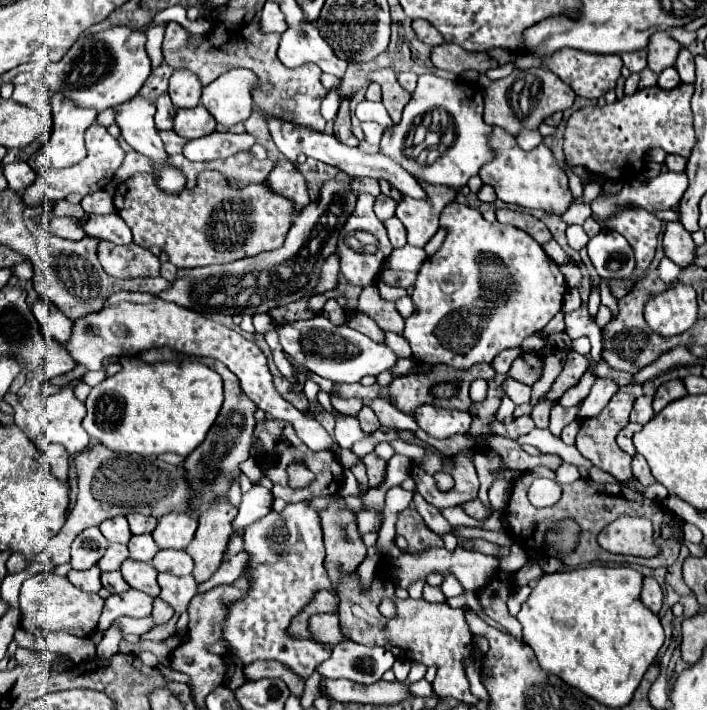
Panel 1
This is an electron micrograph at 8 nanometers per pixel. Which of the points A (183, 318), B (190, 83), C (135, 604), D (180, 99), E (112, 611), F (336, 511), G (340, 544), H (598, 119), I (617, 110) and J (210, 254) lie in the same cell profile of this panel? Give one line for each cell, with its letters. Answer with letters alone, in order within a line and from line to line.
A
B D
C E
F G
H I
J

